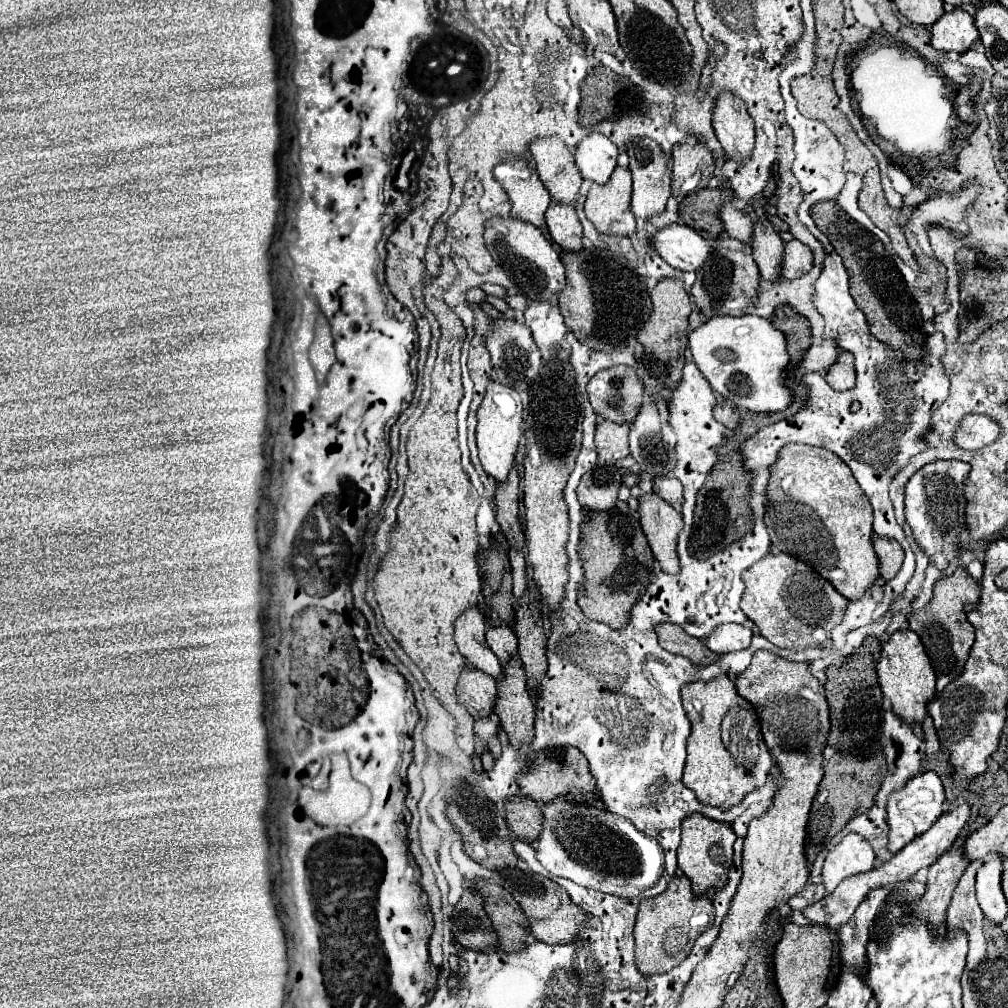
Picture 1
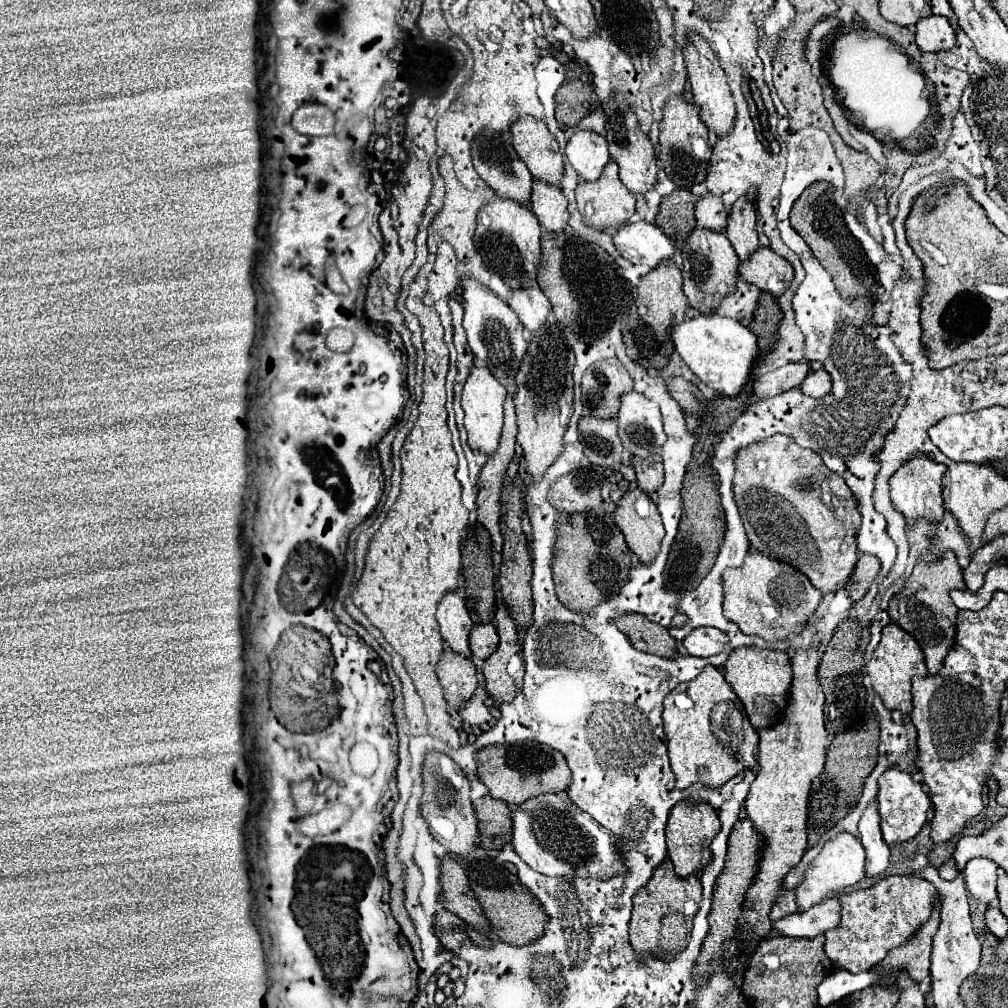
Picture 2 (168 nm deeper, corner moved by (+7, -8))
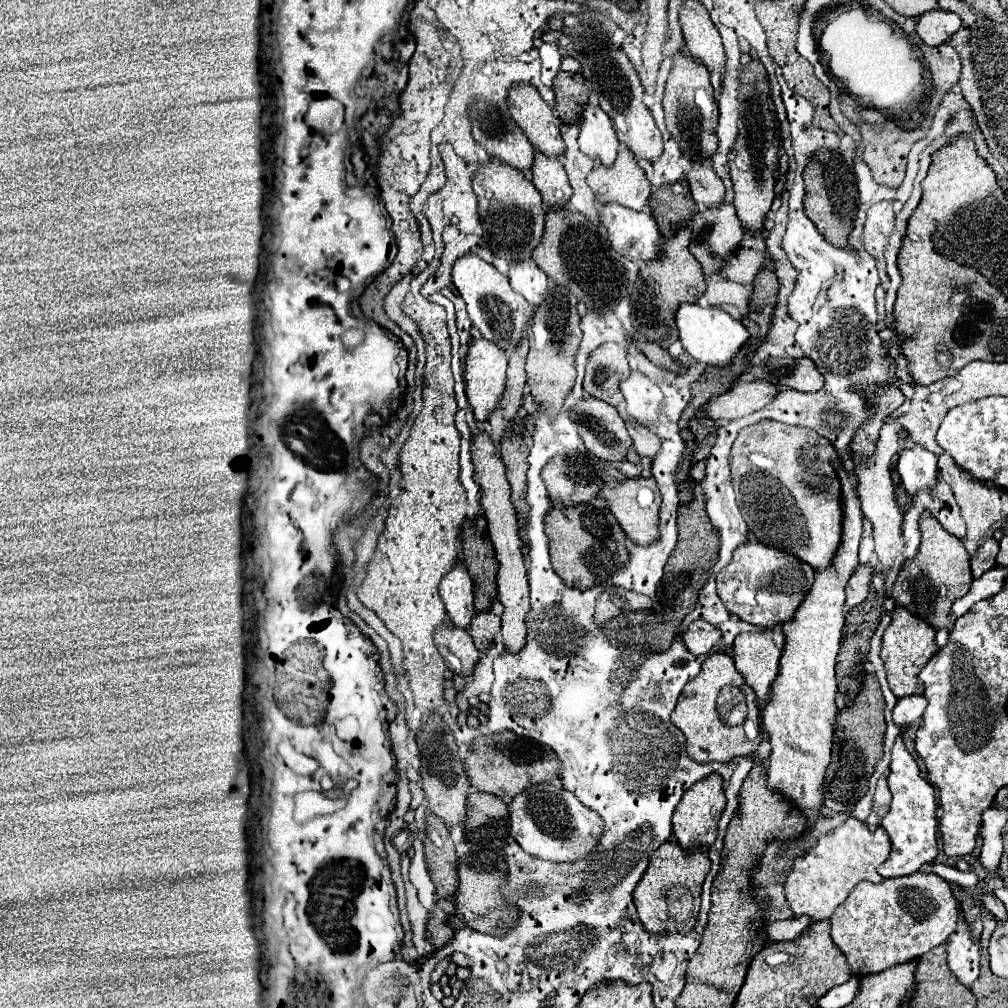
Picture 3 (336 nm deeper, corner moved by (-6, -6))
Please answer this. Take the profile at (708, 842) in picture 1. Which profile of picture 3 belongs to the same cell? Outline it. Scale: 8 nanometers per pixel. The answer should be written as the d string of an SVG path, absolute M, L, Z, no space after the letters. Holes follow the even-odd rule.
M710 774L708 778L700 780L696 786L692 786L680 800L674 812L674 836L684 852L690 852L694 848L710 848L718 836L718 820L726 808L726 796L722 788L720 774Z

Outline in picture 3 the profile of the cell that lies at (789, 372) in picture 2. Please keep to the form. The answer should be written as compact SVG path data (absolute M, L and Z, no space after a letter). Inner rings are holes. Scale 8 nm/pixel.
M768 380L736 382L726 394L704 404L708 418L728 422L764 408L778 394L778 384Z

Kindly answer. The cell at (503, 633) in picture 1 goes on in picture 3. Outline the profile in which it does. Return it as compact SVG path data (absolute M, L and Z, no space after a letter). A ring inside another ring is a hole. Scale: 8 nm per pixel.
M478 612L470 624L470 636L478 650L488 650L500 632L500 616L494 612Z

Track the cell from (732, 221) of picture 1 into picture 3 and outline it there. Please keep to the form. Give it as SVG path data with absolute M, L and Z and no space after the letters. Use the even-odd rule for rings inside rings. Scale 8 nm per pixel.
M694 164L688 174L692 198L700 208L718 208L724 200L724 184L708 164Z

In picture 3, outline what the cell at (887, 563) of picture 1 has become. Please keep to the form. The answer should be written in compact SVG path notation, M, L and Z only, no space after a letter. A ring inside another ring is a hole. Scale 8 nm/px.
M860 564L856 568L856 572L852 574L852 578L848 580L848 586L846 586L846 606L852 608L866 600L870 582L872 582L872 574L874 574L874 568L870 564Z

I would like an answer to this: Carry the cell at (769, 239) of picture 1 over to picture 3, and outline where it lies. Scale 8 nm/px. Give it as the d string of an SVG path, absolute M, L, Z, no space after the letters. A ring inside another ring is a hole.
M754 58L748 66L742 66L740 74L742 92L740 100L744 100L744 112L740 112L740 136L738 144L730 156L730 178L734 182L734 206L736 214L742 222L742 228L752 236L762 234L764 218L770 212L774 200L774 170L778 164L778 132L774 118L768 106L768 74L758 58Z

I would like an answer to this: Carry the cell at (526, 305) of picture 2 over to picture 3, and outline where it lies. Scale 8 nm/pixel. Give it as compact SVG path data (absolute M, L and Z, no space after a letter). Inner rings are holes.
M532 262L510 266L510 286L522 294L532 308L538 308L548 298L548 276Z

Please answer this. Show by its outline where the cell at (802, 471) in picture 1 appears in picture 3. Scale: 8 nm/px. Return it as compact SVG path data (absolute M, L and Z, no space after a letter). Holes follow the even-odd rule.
M762 420L760 424L744 428L732 446L732 486L740 512L750 526L750 532L762 544L794 554L818 572L830 568L840 548L844 520L838 478L840 468L842 460L836 448L810 428L788 426L774 420Z

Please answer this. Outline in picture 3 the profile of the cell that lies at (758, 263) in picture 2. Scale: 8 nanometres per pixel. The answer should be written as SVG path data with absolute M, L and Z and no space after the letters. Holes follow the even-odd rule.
M744 234L740 248L728 258L728 266L724 266L724 272L720 274L740 284L752 284L764 266L772 268L772 256L764 238L752 238Z

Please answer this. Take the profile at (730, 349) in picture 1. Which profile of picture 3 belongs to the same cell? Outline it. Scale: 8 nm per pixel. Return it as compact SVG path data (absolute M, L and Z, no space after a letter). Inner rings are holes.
M682 304L676 312L676 326L680 332L680 342L684 350L702 364L714 366L714 368L726 368L732 364L736 354L742 350L746 340L750 338L750 332L744 328L742 322L734 320L728 312L722 308L700 308L698 304Z

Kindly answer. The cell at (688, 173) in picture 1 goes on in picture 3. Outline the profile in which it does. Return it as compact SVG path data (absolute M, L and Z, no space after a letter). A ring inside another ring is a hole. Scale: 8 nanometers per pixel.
M688 54L674 56L674 68L666 82L664 92L664 112L666 112L666 128L672 138L678 142L684 154L690 154L692 160L710 162L716 146L718 146L718 104L714 100L714 88L710 84L710 72L698 64L696 60L688 58Z

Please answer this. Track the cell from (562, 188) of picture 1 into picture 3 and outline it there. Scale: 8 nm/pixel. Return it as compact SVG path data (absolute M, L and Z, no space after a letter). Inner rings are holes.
M528 84L512 88L508 96L508 110L512 120L520 126L520 130L538 152L554 158L564 156L566 144L560 136L560 120L540 98L536 88Z

